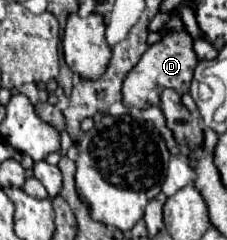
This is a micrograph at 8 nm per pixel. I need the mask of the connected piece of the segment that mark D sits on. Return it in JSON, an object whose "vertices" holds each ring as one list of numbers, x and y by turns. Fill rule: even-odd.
{"vertices":[[171,17,171,21,163,27,163,31,167,31,163,35,163,39,155,45,151,45,141,61,129,71,129,75,123,81,121,87,121,95,123,95,123,105,125,107,137,107,137,109,145,109,149,103,151,105,159,105,159,95,161,89,177,89,177,93,187,93,191,79,193,79,193,69,197,65,197,57,193,53,193,39,191,35,185,31,183,23,179,17]]}

